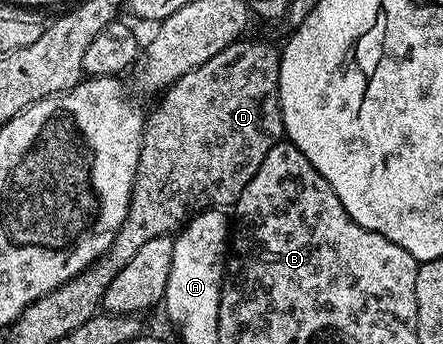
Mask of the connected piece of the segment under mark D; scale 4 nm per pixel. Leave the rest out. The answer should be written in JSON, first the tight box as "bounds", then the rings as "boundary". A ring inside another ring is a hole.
{"bounds":[93,42,285,278],"boundary":[[[234,42],[227,45],[222,52],[215,54],[194,72],[183,74],[182,77],[164,90],[161,96],[163,97],[161,105],[150,114],[149,121],[146,124],[144,121],[141,134],[141,153],[133,174],[133,189],[129,195],[129,208],[126,210],[119,230],[113,235],[112,243],[93,262],[97,268],[97,278],[109,278],[109,276],[119,274],[119,270],[123,270],[123,266],[127,266],[127,262],[131,262],[131,258],[135,258],[135,254],[139,254],[139,246],[151,242],[151,238],[173,236],[174,233],[189,223],[194,214],[213,209],[225,210],[228,209],[228,204],[229,207],[236,205],[237,200],[243,194],[243,190],[251,182],[251,178],[255,178],[259,166],[263,166],[263,158],[267,158],[267,154],[275,145],[282,143],[285,124],[281,121],[281,97],[277,94],[279,74],[281,73],[281,58],[278,49],[276,47],[273,49],[269,44],[241,43]]]}

